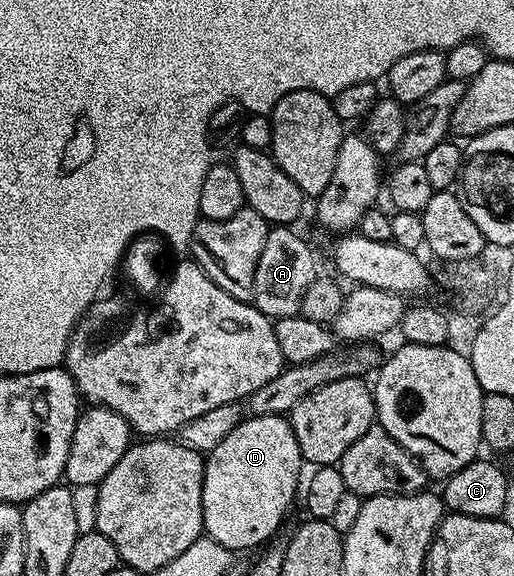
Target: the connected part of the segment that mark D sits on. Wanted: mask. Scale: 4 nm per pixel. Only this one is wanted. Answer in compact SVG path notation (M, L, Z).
M276 414L275 416L259 416L258 418L249 416L242 420L239 425L231 432L227 432L227 436L223 436L222 442L215 449L209 451L205 458L205 475L203 476L203 530L208 537L214 538L219 544L223 544L230 552L238 552L237 550L249 550L252 546L261 548L266 545L278 533L277 530L281 526L281 521L285 518L285 513L289 510L289 505L293 502L293 497L298 497L299 483L301 478L301 466L303 467L303 459L301 457L301 449L295 440L295 432L289 426L288 417Z

